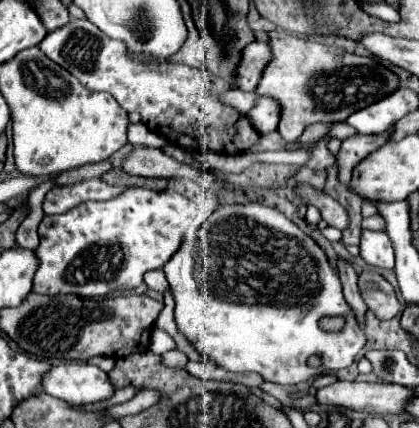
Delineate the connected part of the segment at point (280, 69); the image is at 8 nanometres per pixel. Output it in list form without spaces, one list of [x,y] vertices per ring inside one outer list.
[[[269,31],[269,45],[273,57],[261,71],[255,93],[279,101],[279,133],[285,141],[295,141],[311,123],[343,121],[399,87],[397,75],[373,57],[357,57],[339,47],[301,39],[287,31]]]

